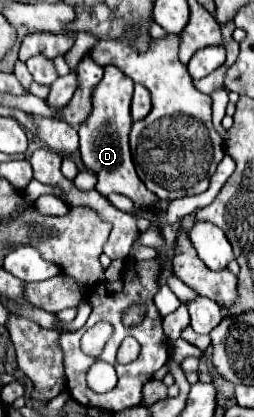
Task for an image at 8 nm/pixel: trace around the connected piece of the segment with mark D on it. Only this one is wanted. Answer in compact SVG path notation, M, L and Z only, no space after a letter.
M110 65L104 69L102 81L94 87L94 93L92 93L90 119L86 119L78 129L80 155L86 169L98 177L98 183L96 183L98 193L102 195L120 193L132 199L136 209L154 211L158 209L158 197L154 197L154 193L150 193L146 185L140 181L140 177L136 175L132 155L130 155L130 145L128 145L128 135L130 135L130 125L132 125L132 115L130 115L132 91L134 91L134 81L126 77L118 67Z

